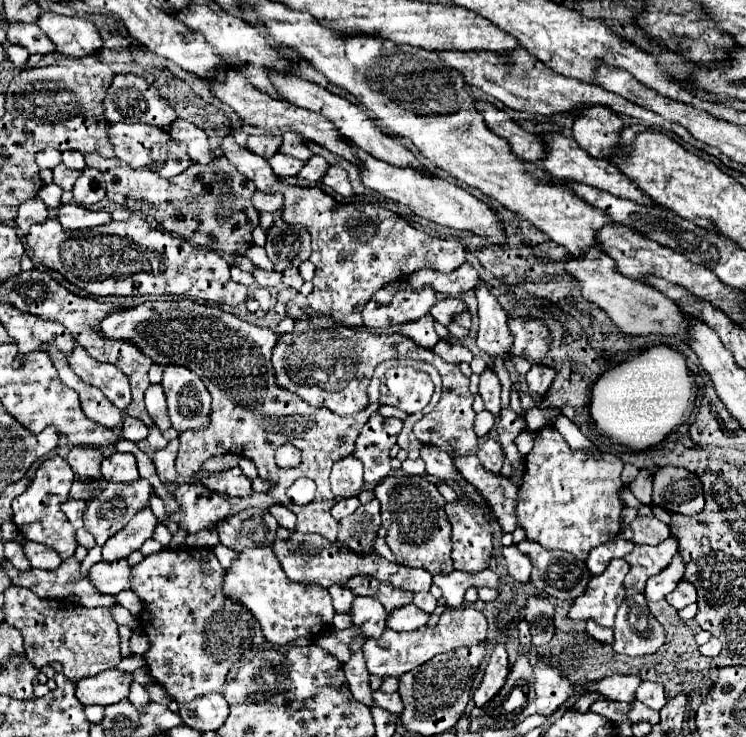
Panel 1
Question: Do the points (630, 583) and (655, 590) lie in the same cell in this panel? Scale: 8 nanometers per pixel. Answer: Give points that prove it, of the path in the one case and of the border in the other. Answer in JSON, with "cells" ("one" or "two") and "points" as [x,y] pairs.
{"cells":"two","points":[[644,593],[647,580],[651,576],[663,572],[675,559],[675,556],[680,553]]}

